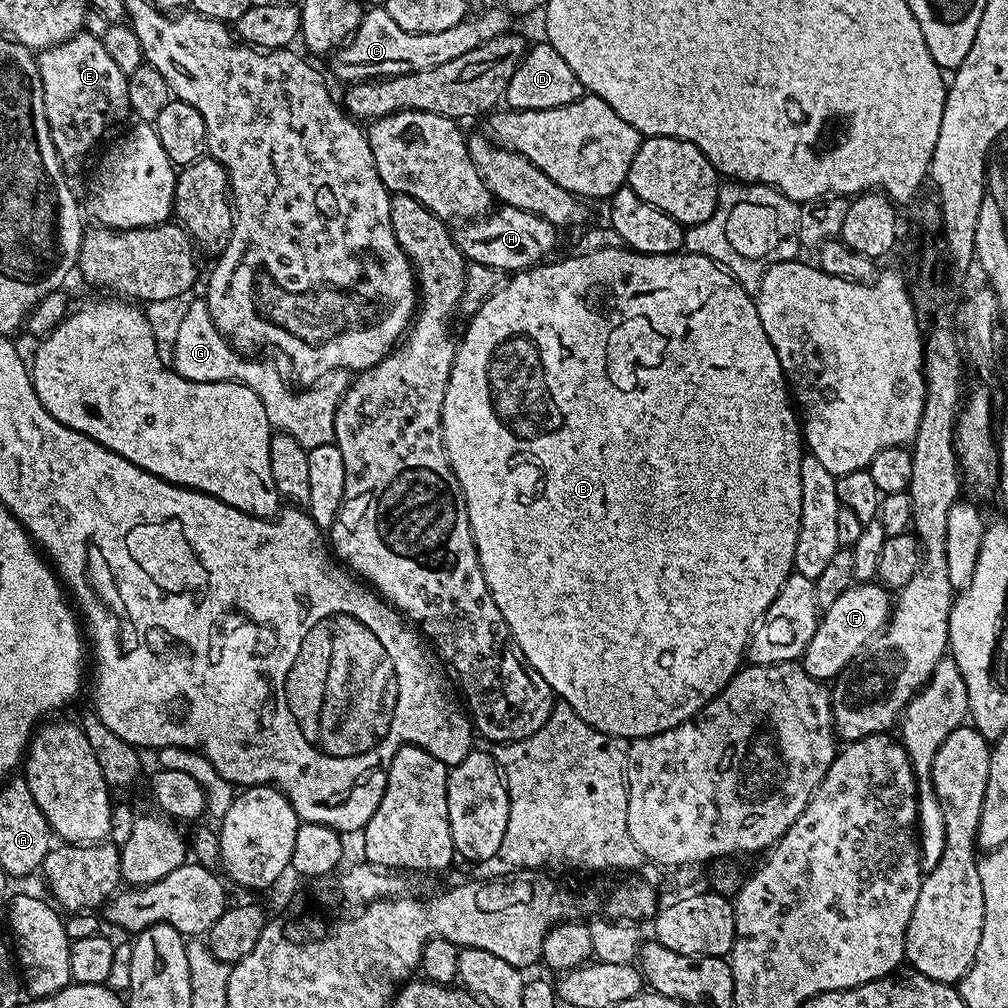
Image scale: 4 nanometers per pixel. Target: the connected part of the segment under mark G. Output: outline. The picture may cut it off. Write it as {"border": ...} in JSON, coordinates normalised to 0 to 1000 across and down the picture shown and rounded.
{"border":[[[201,297],[194,298],[184,308],[183,314],[180,315],[179,322],[175,325],[175,338],[171,341],[169,361],[177,372],[193,381],[243,381],[248,383],[248,387],[252,387],[252,391],[256,391],[256,395],[260,395],[260,403],[264,403],[264,415],[270,420],[271,426],[275,430],[292,435],[301,444],[323,442],[332,438],[333,408],[337,403],[341,388],[346,382],[344,376],[340,377],[340,372],[333,371],[316,383],[310,383],[305,387],[295,387],[289,380],[286,382],[282,378],[281,371],[272,362],[265,361],[262,357],[241,357],[229,344],[233,345],[226,334],[218,330],[216,323],[212,323],[205,301]]]}

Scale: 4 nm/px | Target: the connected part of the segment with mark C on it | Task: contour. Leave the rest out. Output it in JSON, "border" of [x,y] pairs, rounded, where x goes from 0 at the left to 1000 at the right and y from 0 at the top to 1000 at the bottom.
{"border":[[[384,7],[365,8],[353,33],[332,53],[329,71],[337,79],[352,81],[423,70],[431,65],[438,65],[438,62],[450,62],[458,58],[458,54],[466,54],[466,50],[505,31],[506,16],[499,7],[481,7],[473,16],[476,16],[473,20],[456,20],[454,26],[446,26],[446,30],[404,32],[395,26],[395,22],[391,22],[391,18],[387,18]]]}

